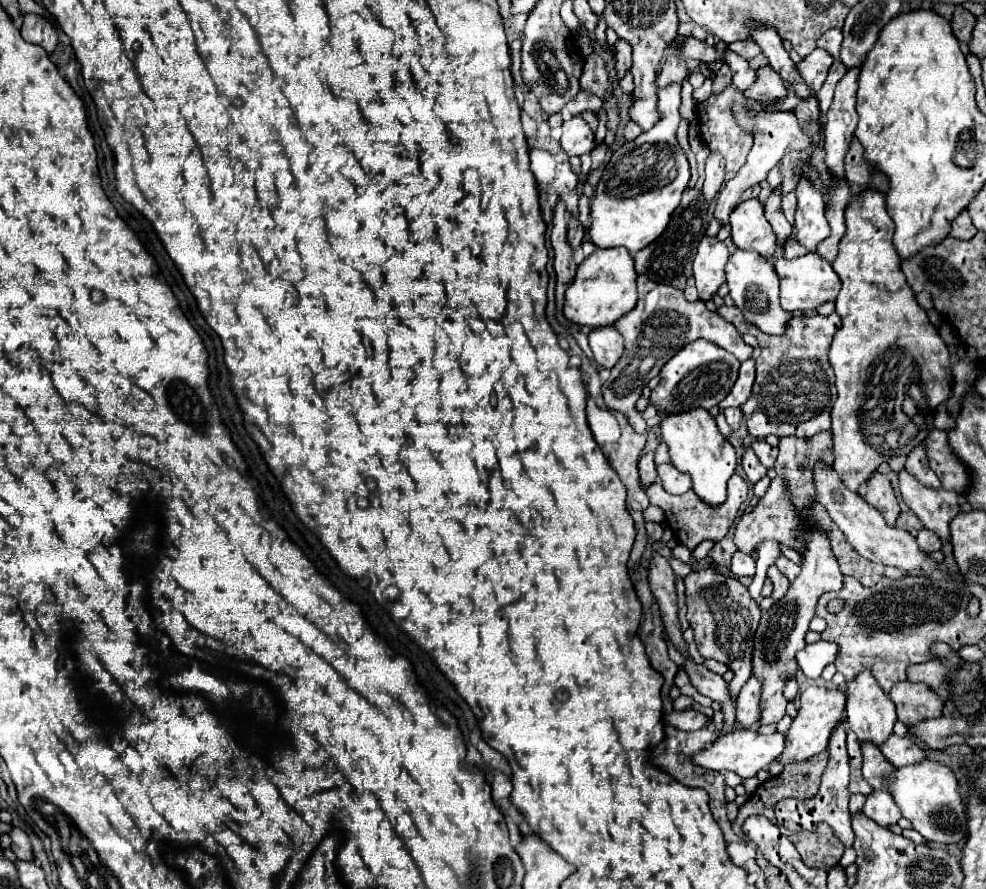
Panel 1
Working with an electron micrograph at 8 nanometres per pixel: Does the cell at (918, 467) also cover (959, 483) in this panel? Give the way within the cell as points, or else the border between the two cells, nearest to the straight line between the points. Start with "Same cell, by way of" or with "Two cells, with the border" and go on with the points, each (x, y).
Two cells, with the border (921, 445), (924, 447), (929, 467), (937, 474), (937, 477), (941, 480), (942, 488)

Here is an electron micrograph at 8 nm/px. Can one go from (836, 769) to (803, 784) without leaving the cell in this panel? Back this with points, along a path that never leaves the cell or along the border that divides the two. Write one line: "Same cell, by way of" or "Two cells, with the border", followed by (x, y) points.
Two cells, with the border (775, 820), (775, 805), (779, 801), (788, 798), (813, 798), (819, 792), (822, 776), (829, 760), (829, 752), (827, 750)

